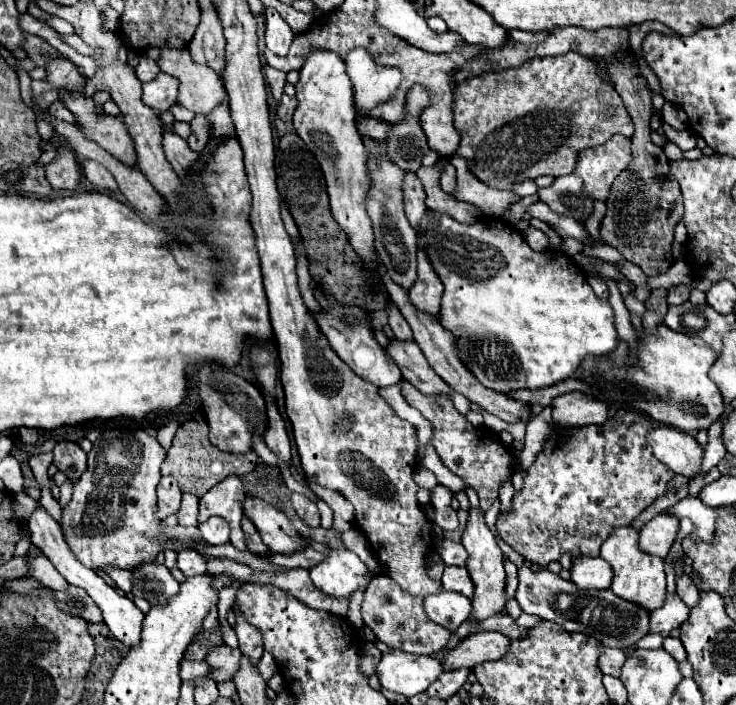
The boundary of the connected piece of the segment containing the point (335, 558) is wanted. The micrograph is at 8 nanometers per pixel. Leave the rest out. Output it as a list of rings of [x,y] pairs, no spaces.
[[[327,549],[327,559],[315,565],[309,573],[313,585],[323,591],[323,595],[335,599],[351,597],[369,583],[369,569],[353,551]]]

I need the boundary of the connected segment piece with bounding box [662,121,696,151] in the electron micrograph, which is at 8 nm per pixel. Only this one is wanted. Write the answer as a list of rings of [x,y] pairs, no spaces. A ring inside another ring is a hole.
[[[662,121],[662,128],[668,140],[677,144],[682,151],[691,150],[696,147],[696,136],[688,130],[676,131],[664,121]]]

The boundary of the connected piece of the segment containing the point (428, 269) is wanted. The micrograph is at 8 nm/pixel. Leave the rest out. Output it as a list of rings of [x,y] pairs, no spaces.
[[[419,247],[417,259],[419,259],[419,269],[417,269],[419,277],[417,277],[415,285],[409,289],[409,299],[419,311],[437,317],[441,295],[443,295],[443,285],[441,285],[439,277],[435,275],[423,247]]]

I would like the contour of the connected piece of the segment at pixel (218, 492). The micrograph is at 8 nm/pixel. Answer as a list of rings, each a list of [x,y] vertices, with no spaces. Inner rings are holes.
[[[229,475],[199,499],[199,523],[207,521],[213,515],[227,519],[231,527],[230,543],[241,551],[248,550],[241,528],[243,499],[245,489],[237,475]]]

